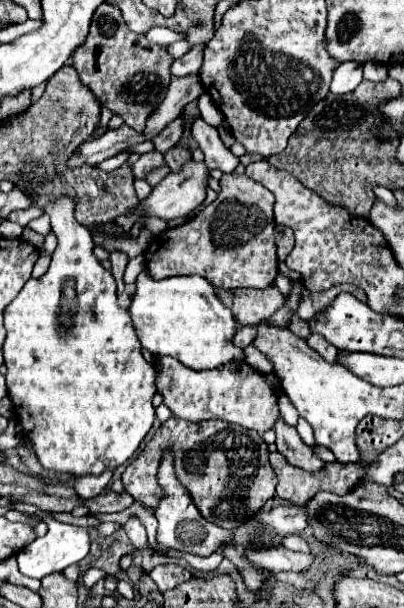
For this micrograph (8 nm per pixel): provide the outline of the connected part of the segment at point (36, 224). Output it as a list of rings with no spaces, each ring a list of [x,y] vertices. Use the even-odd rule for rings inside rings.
[[[42,214],[40,218],[36,218],[36,220],[32,220],[30,224],[28,224],[28,228],[32,228],[32,230],[36,230],[38,234],[42,234],[42,236],[46,236],[46,234],[50,234],[50,218],[46,216],[46,214]]]

